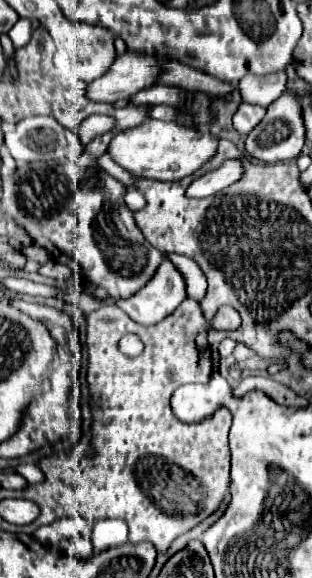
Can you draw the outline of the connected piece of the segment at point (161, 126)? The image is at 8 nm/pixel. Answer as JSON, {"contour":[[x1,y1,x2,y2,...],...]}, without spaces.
{"contour":[[146,120,134,128,126,128,114,134,108,154,112,160,134,174,136,178,152,178,152,180,180,180,196,172,212,154,216,152,218,138,210,134,200,134,196,130,188,130,178,126,176,122,164,120]]}

